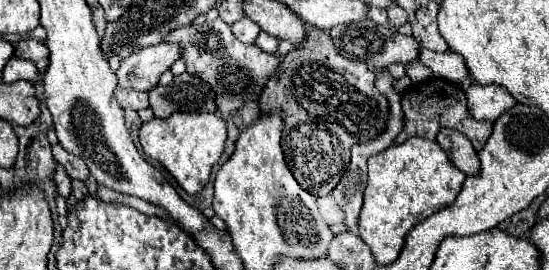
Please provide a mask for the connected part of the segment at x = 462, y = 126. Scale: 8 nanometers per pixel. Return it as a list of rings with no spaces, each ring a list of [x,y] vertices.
[[[432,78],[424,84],[416,84],[416,86],[408,88],[402,94],[402,112],[404,112],[404,128],[394,138],[396,144],[402,144],[404,140],[412,138],[412,136],[436,140],[436,134],[442,128],[452,128],[452,130],[462,132],[478,152],[478,150],[482,150],[488,136],[492,134],[492,122],[480,122],[480,120],[474,120],[470,116],[470,112],[466,108],[466,96],[464,96],[462,86],[448,82],[448,80],[442,80],[442,78]]]

